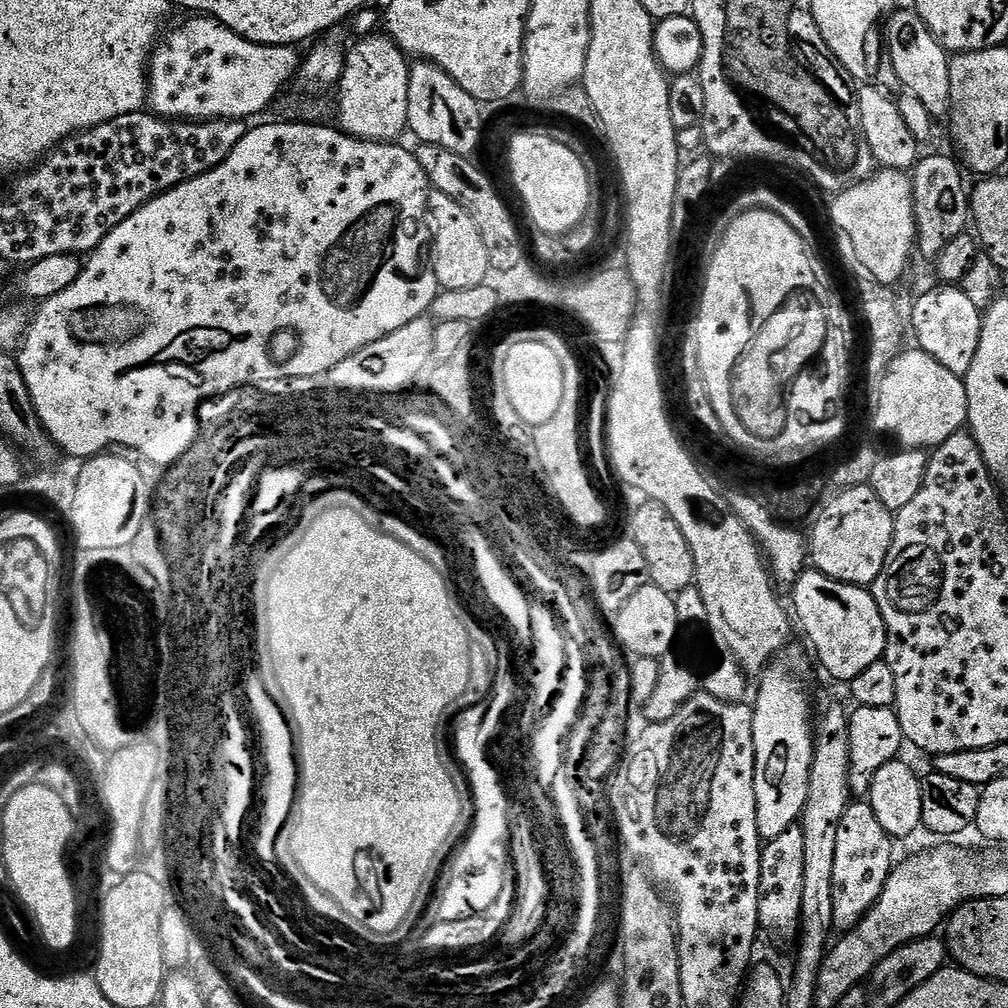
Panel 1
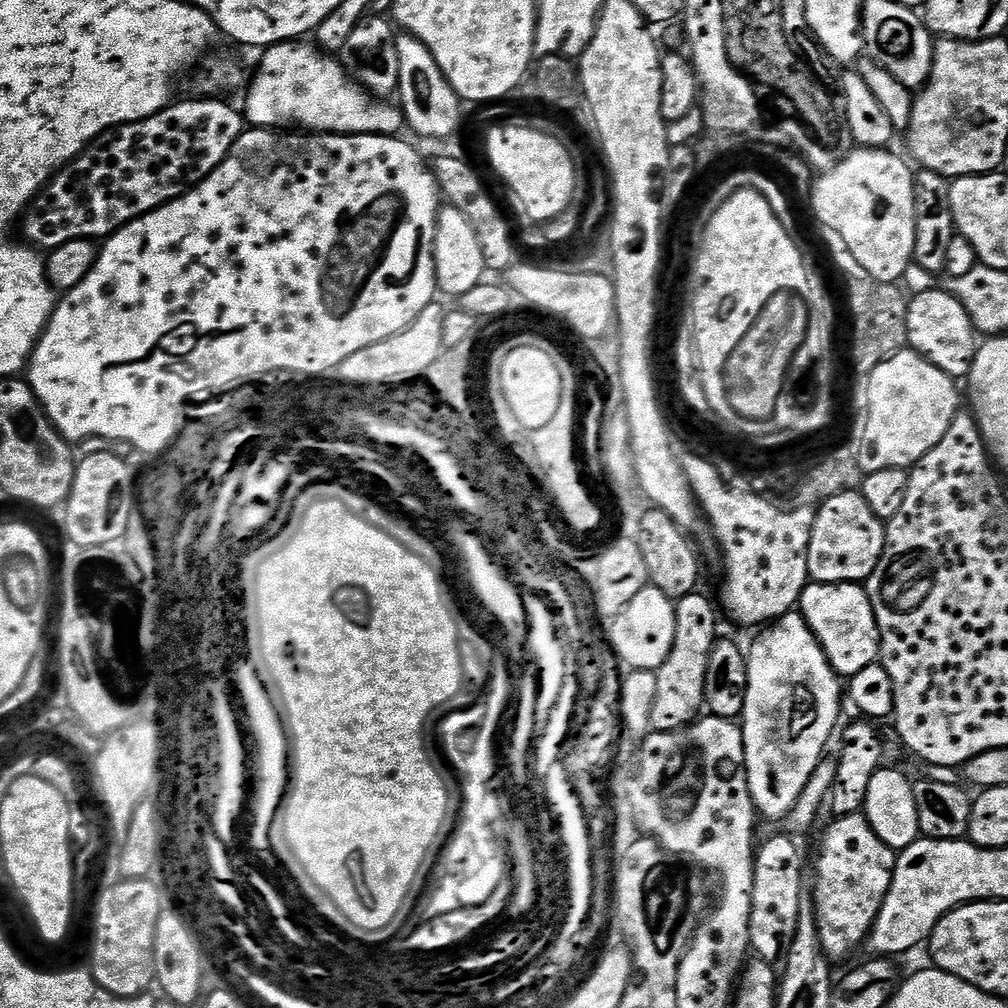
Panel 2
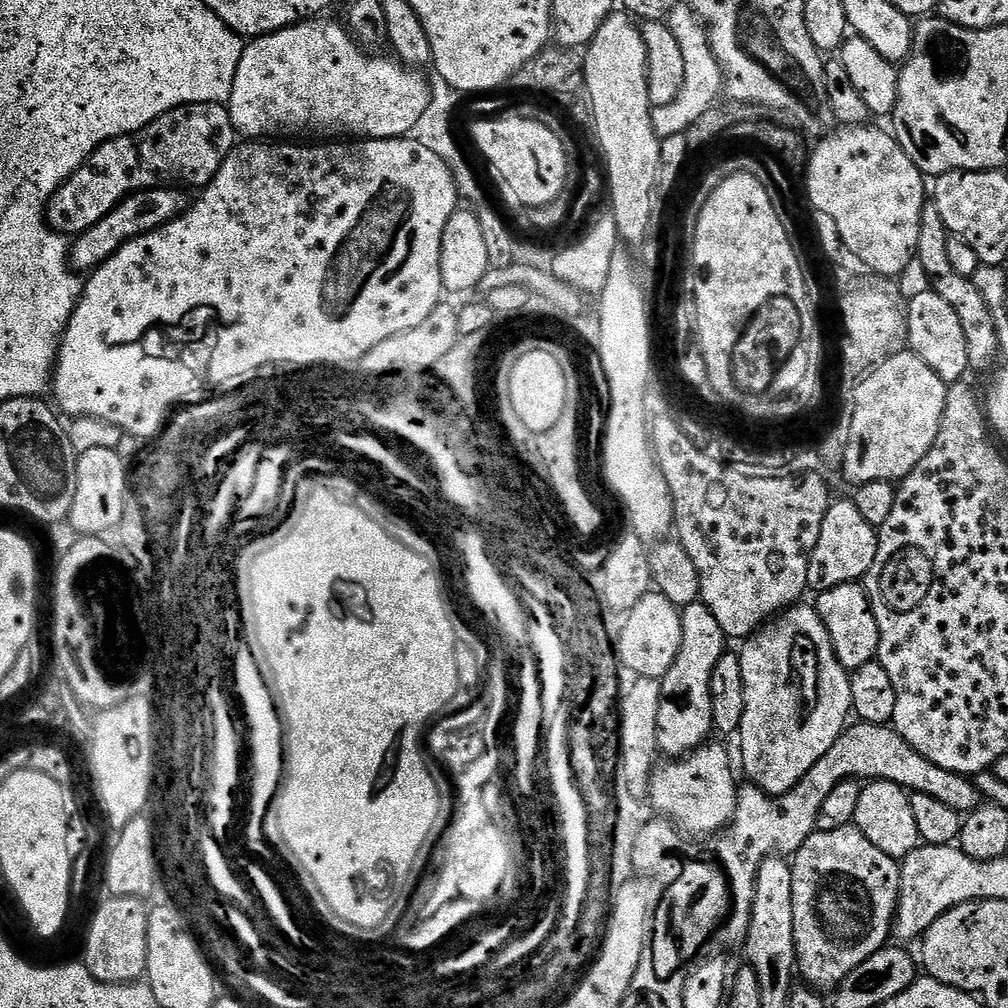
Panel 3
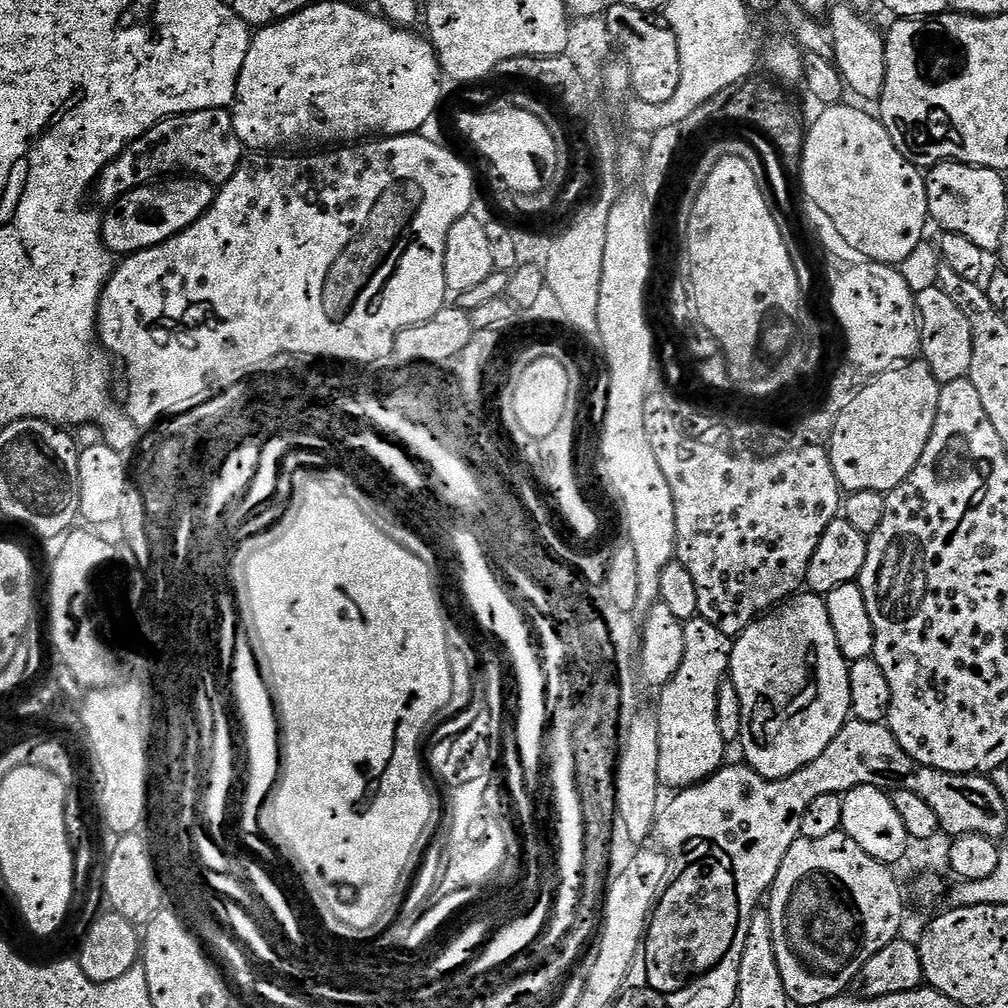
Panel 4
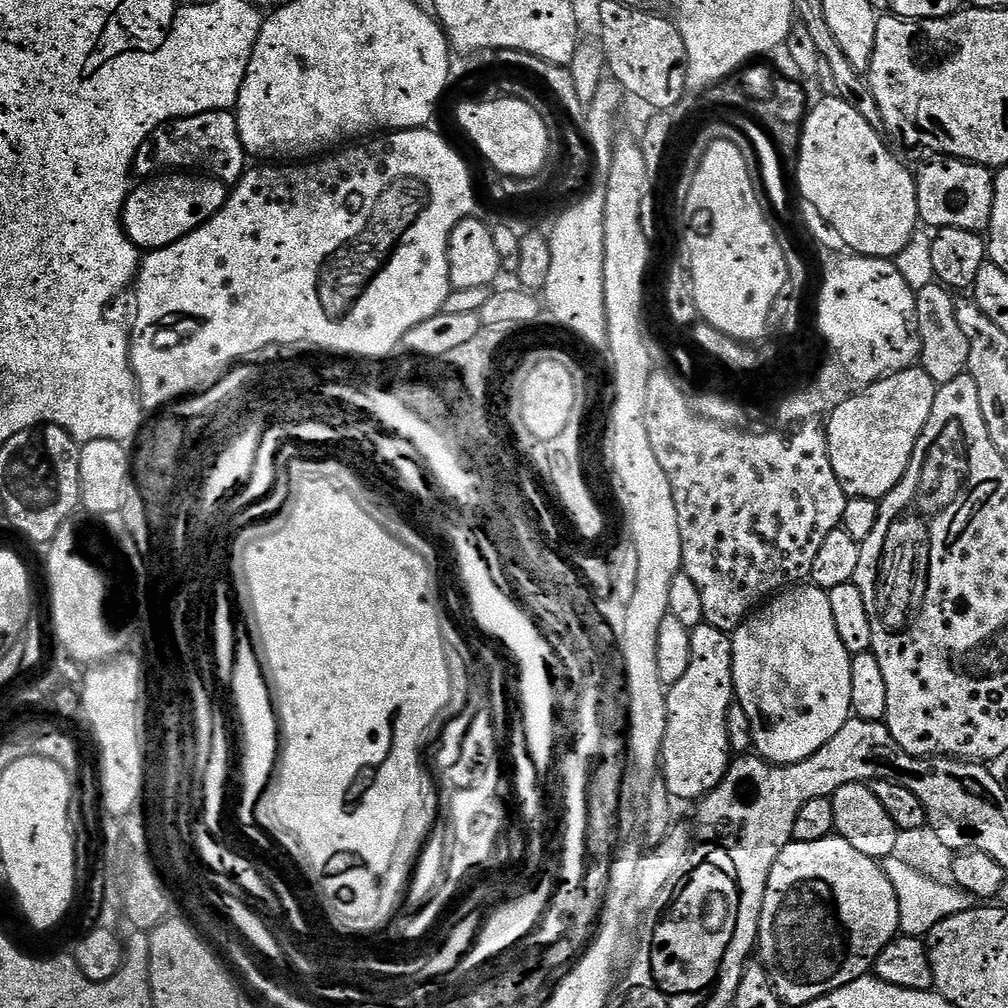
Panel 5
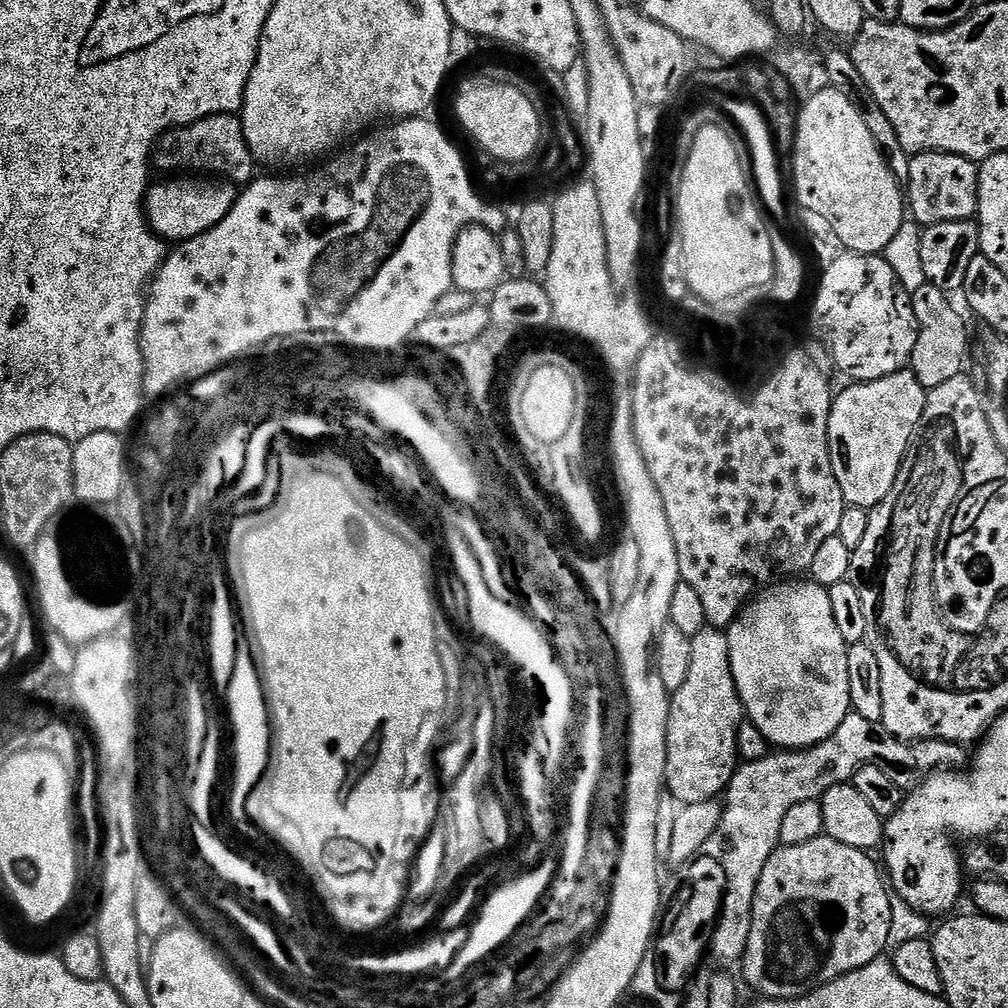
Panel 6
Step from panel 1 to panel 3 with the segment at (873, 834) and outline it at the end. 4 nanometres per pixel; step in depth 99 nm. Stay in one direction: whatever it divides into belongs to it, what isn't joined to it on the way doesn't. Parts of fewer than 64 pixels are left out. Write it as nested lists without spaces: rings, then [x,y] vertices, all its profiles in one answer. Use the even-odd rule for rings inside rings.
[[[855,826],[813,832],[791,857],[790,863],[794,878],[794,946],[799,975],[804,975],[803,983],[813,989],[835,989],[850,970],[862,966],[870,954],[889,943],[894,932],[896,903],[900,901],[900,864],[890,854],[882,854],[882,850]]]

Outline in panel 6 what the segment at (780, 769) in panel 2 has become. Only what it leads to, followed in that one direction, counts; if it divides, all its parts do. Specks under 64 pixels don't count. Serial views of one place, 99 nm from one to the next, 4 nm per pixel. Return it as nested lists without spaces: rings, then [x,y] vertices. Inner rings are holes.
[[[788,578],[783,582],[777,582],[767,590],[761,591],[751,602],[744,605],[736,621],[727,628],[728,645],[730,646],[730,662],[732,663],[732,677],[736,683],[736,689],[740,695],[740,703],[743,704],[747,719],[756,729],[768,739],[769,745],[780,750],[795,750],[797,748],[813,748],[818,742],[830,738],[838,726],[852,712],[850,702],[850,670],[846,670],[846,658],[848,657],[848,645],[845,644],[842,634],[838,634],[838,625],[834,623],[834,613],[830,607],[830,594],[828,589],[821,584],[812,583],[808,578]]]

